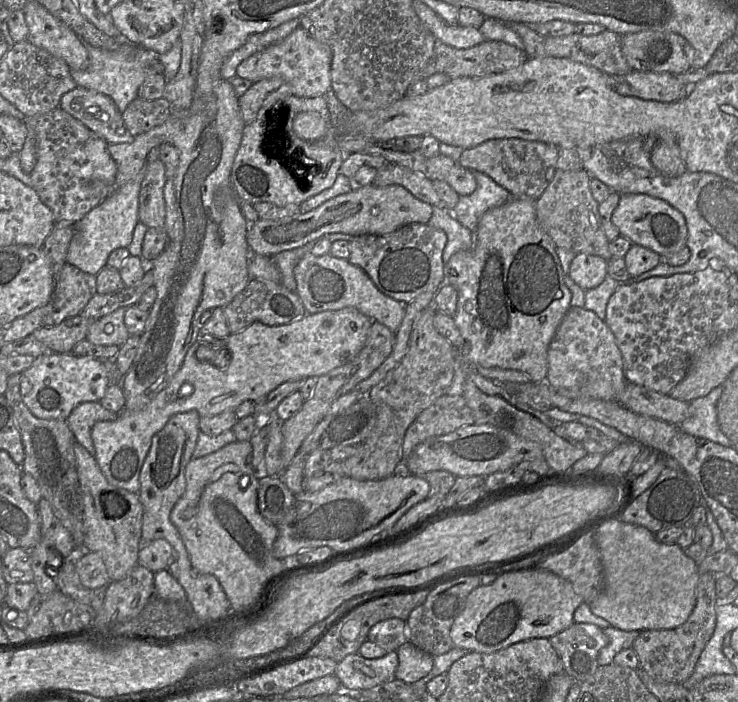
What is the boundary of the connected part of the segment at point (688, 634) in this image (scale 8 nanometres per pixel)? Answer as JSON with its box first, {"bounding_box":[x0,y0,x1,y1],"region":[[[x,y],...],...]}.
{"bounding_box":[631,573,717,683],"region":[[[701,573],[696,586],[696,603],[688,619],[673,629],[644,630],[634,640],[631,648],[635,651],[639,667],[657,681],[679,683],[692,674],[695,665],[714,633],[716,626],[716,580],[717,574]]]}

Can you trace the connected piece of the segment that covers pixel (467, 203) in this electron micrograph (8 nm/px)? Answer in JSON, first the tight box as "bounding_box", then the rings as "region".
{"bounding_box":[452,171,512,233],"region":[[[472,171],[476,190],[467,196],[460,196],[452,215],[464,227],[475,233],[481,216],[488,210],[499,207],[512,199],[510,193],[487,175]]]}

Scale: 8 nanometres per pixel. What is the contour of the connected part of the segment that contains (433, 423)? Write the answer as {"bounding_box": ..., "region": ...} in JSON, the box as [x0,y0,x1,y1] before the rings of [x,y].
{"bounding_box":[398,395,473,471],"region":[[[442,395],[423,410],[408,427],[402,444],[401,469],[398,471],[406,471],[406,460],[419,443],[472,424],[473,414],[463,395]]]}

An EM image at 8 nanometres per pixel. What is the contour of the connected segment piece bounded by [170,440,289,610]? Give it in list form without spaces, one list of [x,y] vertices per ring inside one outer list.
[[[235,441],[201,458],[192,458],[185,468],[186,487],[175,504],[170,519],[176,526],[196,573],[211,574],[221,584],[231,609],[243,610],[251,606],[259,595],[264,581],[281,571],[289,561],[277,559],[273,545],[278,528],[259,512],[257,494],[259,478],[251,465],[250,441]]]

